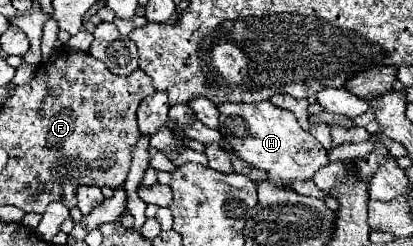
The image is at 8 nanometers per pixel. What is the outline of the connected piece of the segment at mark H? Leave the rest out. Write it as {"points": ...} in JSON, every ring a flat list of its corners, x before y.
{"points":[[271,101,259,103,227,103,217,107,223,137,229,139,235,153,253,167,259,167,269,173,269,181,275,185,287,185,295,179,311,179,323,165,329,163,325,147,305,131,295,115,287,109,275,107]]}

